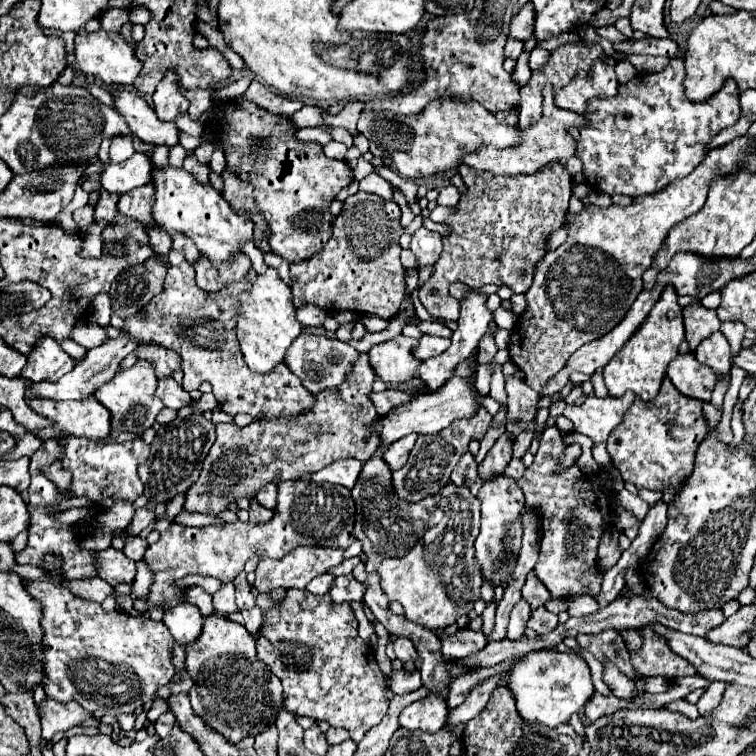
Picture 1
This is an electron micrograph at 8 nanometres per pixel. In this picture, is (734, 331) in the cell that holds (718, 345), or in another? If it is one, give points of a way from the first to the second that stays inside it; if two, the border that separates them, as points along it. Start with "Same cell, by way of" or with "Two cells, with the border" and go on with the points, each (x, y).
Two cells, with the border (720, 331), (722, 332), (722, 334), (724, 334), (724, 336), (726, 336), (728, 342), (730, 343), (731, 354), (733, 358)

